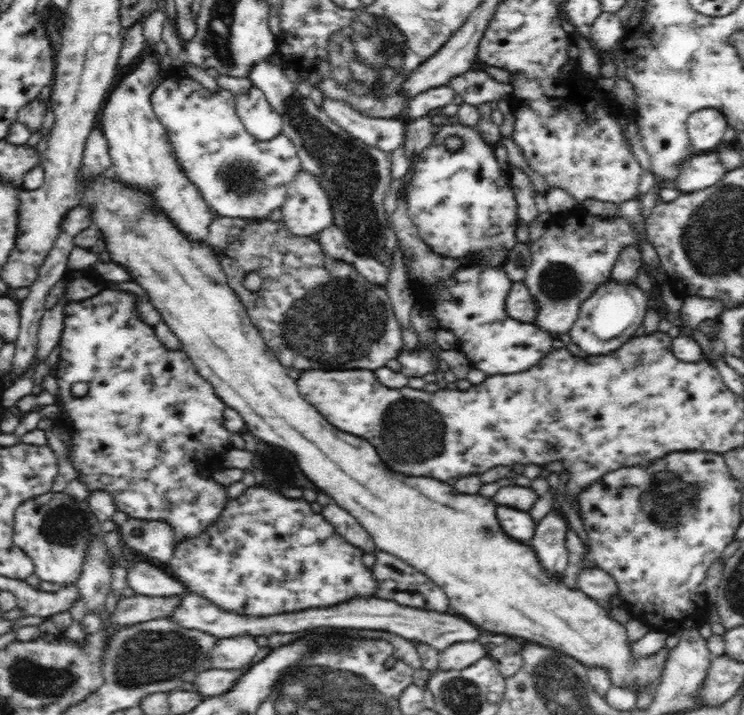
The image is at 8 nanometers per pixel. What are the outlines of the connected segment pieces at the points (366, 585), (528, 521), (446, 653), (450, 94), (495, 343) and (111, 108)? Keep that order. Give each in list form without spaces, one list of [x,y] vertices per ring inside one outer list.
[[[262,484],[248,487],[239,497],[230,499],[220,516],[206,529],[200,536],[184,539],[176,542],[174,556],[168,563],[167,571],[180,581],[189,592],[195,592],[200,597],[208,599],[221,610],[236,615],[247,615],[252,617],[268,617],[276,614],[285,614],[290,612],[300,612],[300,610],[324,609],[328,606],[339,605],[342,602],[348,602],[356,598],[374,597],[376,589],[381,585],[376,581],[372,570],[366,568],[362,562],[363,555],[366,554],[362,549],[346,543],[342,536],[336,533],[333,526],[323,517],[321,513],[314,513],[310,503],[304,498],[293,499],[284,497],[276,491],[270,491]]]
[[[498,506],[498,522],[504,533],[514,541],[530,544],[535,534],[536,523],[528,511],[520,511],[509,506]]]
[[[456,642],[439,654],[439,668],[442,671],[465,670],[488,656],[488,646],[474,642]]]
[[[448,85],[426,90],[411,99],[408,108],[404,110],[405,119],[413,121],[427,116],[426,114],[434,108],[444,108],[453,104],[456,95],[457,93]]]
[[[462,266],[450,278],[443,280],[443,283],[435,290],[437,292],[436,298],[431,298],[429,294],[426,294],[426,289],[418,288],[414,293],[416,301],[419,301],[421,305],[424,304],[427,307],[431,307],[437,315],[438,326],[451,330],[452,334],[460,339],[458,350],[466,355],[472,367],[485,372],[487,375],[516,374],[516,372],[528,370],[530,366],[536,366],[553,349],[552,342],[556,338],[534,323],[518,322],[511,316],[508,316],[505,302],[513,282],[505,274],[502,266]]]
[[[145,53],[142,62],[120,80],[101,108],[102,132],[108,141],[113,164],[111,174],[122,185],[133,186],[136,190],[142,188],[152,194],[156,206],[164,210],[190,240],[206,242],[208,226],[214,220],[212,210],[180,168],[166,129],[152,108],[152,92],[166,80],[160,64],[161,60],[155,54]]]

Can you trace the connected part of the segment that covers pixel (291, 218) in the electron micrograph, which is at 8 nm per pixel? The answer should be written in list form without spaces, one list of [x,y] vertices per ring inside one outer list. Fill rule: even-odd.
[[[302,169],[292,179],[282,210],[282,221],[296,236],[314,237],[334,224],[329,195],[318,179]]]

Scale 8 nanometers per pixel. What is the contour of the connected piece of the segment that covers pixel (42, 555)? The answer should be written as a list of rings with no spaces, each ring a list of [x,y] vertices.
[[[50,490],[16,508],[13,542],[32,559],[34,573],[41,581],[68,587],[78,583],[91,540],[104,536],[98,528],[100,523],[86,500],[78,501],[63,492]]]

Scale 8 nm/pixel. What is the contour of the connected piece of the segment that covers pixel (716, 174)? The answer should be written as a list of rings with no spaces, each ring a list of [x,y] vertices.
[[[694,153],[680,169],[678,176],[673,180],[675,189],[680,194],[687,194],[705,190],[714,186],[728,172],[720,162],[717,153]]]

